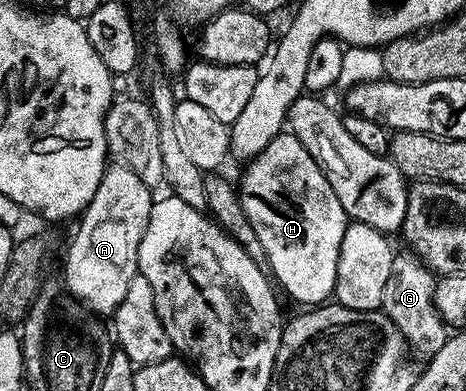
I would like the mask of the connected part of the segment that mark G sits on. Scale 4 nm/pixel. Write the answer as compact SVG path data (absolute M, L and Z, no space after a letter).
M395 253L392 273L388 276L388 284L384 284L384 300L380 309L390 317L392 324L400 328L400 332L406 338L407 347L415 355L418 353L429 356L440 352L448 337L448 327L439 316L434 303L436 275L413 253L405 253Z

